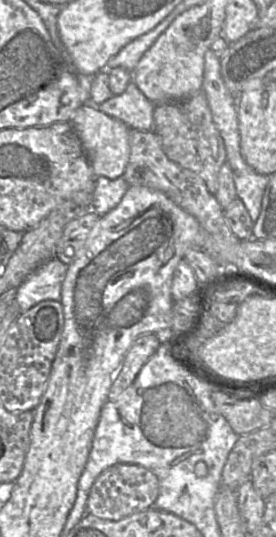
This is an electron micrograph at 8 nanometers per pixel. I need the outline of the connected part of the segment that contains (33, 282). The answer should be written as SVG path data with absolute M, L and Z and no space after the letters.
M53 258L32 272L16 290L20 313L43 301L60 301L67 267L67 264Z

